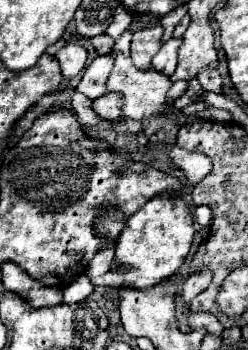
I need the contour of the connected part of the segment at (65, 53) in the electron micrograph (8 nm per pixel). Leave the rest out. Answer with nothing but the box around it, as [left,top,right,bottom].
[55,44,87,78]

